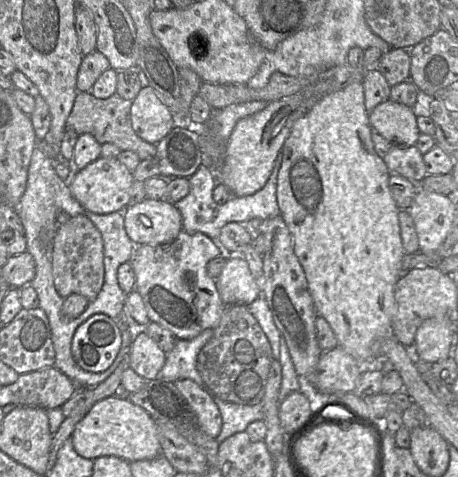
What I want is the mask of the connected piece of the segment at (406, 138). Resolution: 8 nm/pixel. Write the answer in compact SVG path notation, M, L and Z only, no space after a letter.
M388 99L370 112L369 122L393 146L410 147L416 144L421 133L417 124L419 109Z

